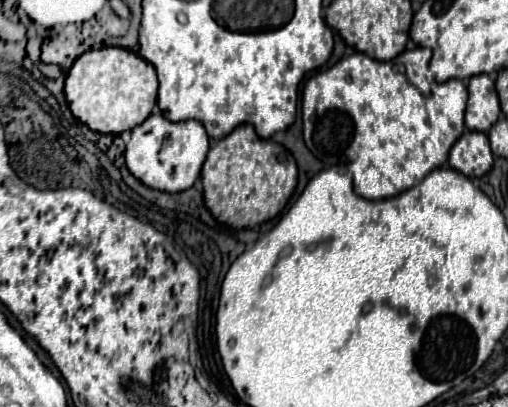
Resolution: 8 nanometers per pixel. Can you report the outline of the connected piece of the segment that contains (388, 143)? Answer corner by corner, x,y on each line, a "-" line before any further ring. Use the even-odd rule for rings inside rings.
413,48
413,50
405,50
405,74
399,74
395,72
393,64
391,62
379,62
379,60
371,60
369,56
361,54
361,52
355,52
343,60
339,60
333,68
325,70
325,72
319,72
315,76
311,76
303,88
303,104
301,104
301,112
303,112
303,138
305,138
305,144
307,148
313,152
315,158
319,158
323,164
327,166
337,166
339,158
347,162
347,166
351,164
353,170
371,170
373,172
373,198
367,198
367,200
381,200
381,198
391,198
391,196
397,196
409,188
413,188
417,182
421,182
421,178
425,178
425,174
429,174
431,170
443,166
447,162
447,154
449,154
449,148
453,146
453,142
463,134
465,130
465,122
463,122
463,112
465,112
465,102
467,102
467,88
461,80
447,80
445,84
431,84
427,82
425,78
425,72
427,72
427,64
429,64
429,54
427,54
427,60
425,60
425,52
427,48
-
441,86
441,102
437,98
437,88

